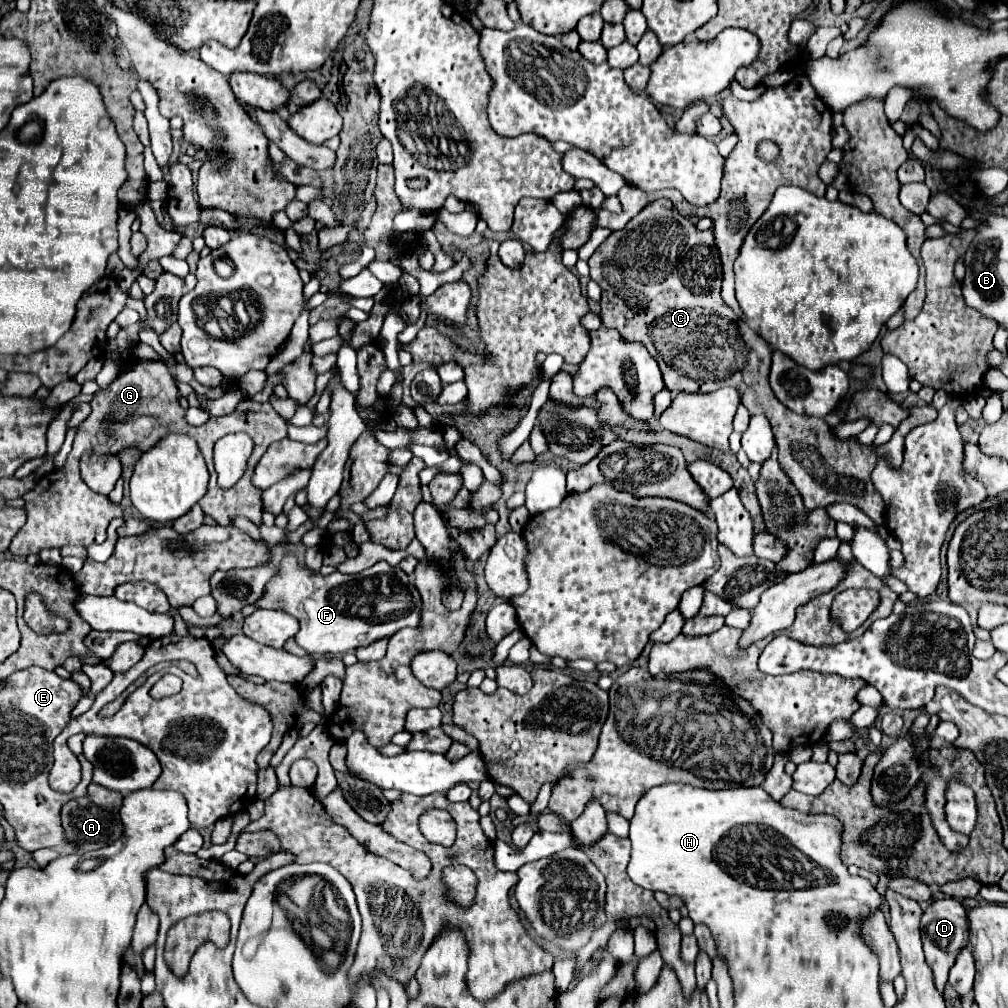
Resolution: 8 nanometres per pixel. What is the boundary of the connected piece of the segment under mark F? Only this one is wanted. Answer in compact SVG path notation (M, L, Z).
M286 554L278 576L270 580L266 596L256 606L280 608L292 614L300 622L296 642L312 656L322 652L352 652L376 640L390 638L402 628L418 628L422 618L422 598L412 578L400 566L390 566L384 560L356 576L342 572L322 576L300 568L296 558Z

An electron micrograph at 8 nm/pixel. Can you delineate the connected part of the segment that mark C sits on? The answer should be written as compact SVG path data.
M660 200L650 202L650 204L648 204L638 216L634 216L622 230L612 232L612 234L604 240L604 244L600 244L598 250L590 256L588 264L590 264L590 278L592 278L594 282L598 282L600 288L602 288L602 300L600 300L600 306L602 306L602 310L600 310L602 324L604 324L606 328L618 330L620 336L622 336L626 342L640 342L640 344L644 344L646 350L650 352L650 356L654 356L654 360L658 360L658 366L660 366L662 376L664 376L664 384L666 384L666 388L668 388L670 392L702 392L702 394L708 394L708 392L716 392L716 390L720 390L720 388L724 388L724 386L736 388L738 394L742 396L742 404L746 406L746 410L748 410L750 414L764 414L764 416L770 420L770 426L772 426L772 432L774 432L774 440L776 440L776 446L778 446L780 466L782 466L784 474L790 478L792 486L798 488L806 510L828 508L830 504L836 504L836 502L850 502L850 504L862 508L878 526L884 524L882 496L878 496L878 490L874 488L870 474L872 474L872 470L876 468L876 464L878 464L880 458L886 458L892 468L900 468L900 464L902 464L902 454L904 454L904 438L906 438L906 434L908 434L912 428L920 426L920 424L926 424L926 422L930 422L930 420L936 420L937 411L934 410L932 404L922 406L922 408L918 408L918 406L916 406L916 408L910 408L910 416L900 422L900 426L896 428L896 432L894 432L894 436L890 438L890 442L886 442L886 444L882 444L882 446L874 446L874 444L864 446L864 444L860 444L854 436L852 436L852 438L846 438L846 440L840 440L840 438L834 434L834 430L828 426L826 420L822 420L822 418L810 418L810 416L798 416L798 414L794 414L790 408L786 408L786 406L774 396L774 392L772 392L772 388L770 388L770 384L768 384L772 348L748 326L746 320L738 318L738 316L734 314L734 310L730 310L730 306L724 304L724 300L722 300L722 296L720 296L720 290L722 290L722 264L720 264L720 252L718 252L718 246L716 246L714 230L710 228L710 230L706 230L706 232L698 232L698 228L696 228L686 216L678 214L678 212L676 212L672 206L668 206L668 202L664 202L664 200L662 200L662 202L660 202Z

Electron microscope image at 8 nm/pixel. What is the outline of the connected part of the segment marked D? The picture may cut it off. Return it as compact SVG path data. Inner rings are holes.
M954 898L934 900L928 910L922 916L922 942L924 942L924 954L926 962L934 972L934 980L940 980L938 992L944 992L946 980L948 980L948 968L954 964L958 952L968 946L970 942L970 922L968 922L968 908L962 906ZM938 956L938 958L936 958Z

